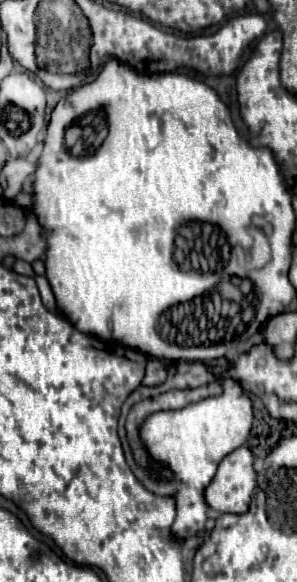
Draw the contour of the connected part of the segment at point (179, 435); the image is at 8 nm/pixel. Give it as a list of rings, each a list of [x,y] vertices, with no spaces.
[[[223,380],[221,396],[213,396],[197,404],[189,404],[181,410],[157,412],[145,420],[141,428],[141,440],[149,448],[151,458],[167,462],[167,466],[175,472],[175,480],[165,484],[151,484],[151,480],[141,480],[141,468],[133,460],[131,448],[125,440],[123,424],[125,424],[125,410],[119,416],[119,438],[125,450],[127,464],[133,470],[133,474],[149,492],[161,494],[161,496],[173,494],[177,498],[177,516],[171,526],[171,536],[179,540],[197,536],[201,530],[205,530],[205,522],[207,522],[205,488],[211,484],[221,458],[225,458],[235,448],[243,446],[249,438],[251,424],[253,424],[253,408],[248,394],[235,380]]]

